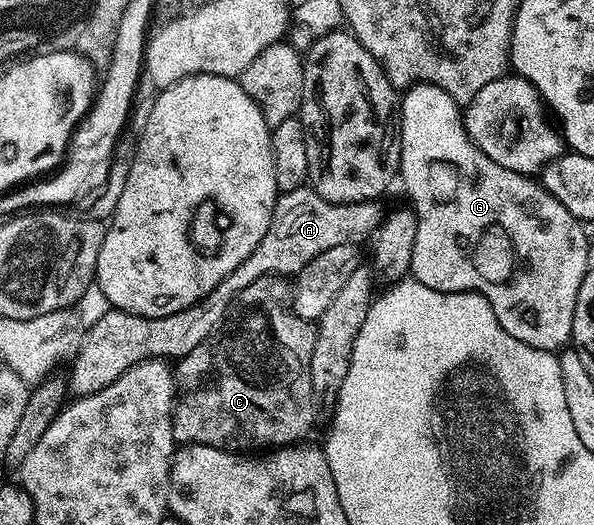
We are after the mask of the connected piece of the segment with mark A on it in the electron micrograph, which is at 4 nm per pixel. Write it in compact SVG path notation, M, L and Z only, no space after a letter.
M304 185L284 191L275 201L273 217L269 221L269 229L265 229L265 237L213 289L204 299L189 305L189 309L181 309L177 313L169 313L165 317L145 317L134 315L128 311L109 309L105 317L85 333L78 351L73 356L71 375L69 374L69 391L72 396L91 395L94 391L105 389L119 375L124 375L133 365L144 363L146 359L164 359L178 361L184 355L193 353L201 341L212 338L218 332L229 308L238 300L239 294L246 287L251 287L258 279L268 277L294 277L299 270L313 257L325 253L325 249L334 249L337 245L355 243L367 233L374 232L383 218L384 208L369 203L334 203L321 197L310 186Z

